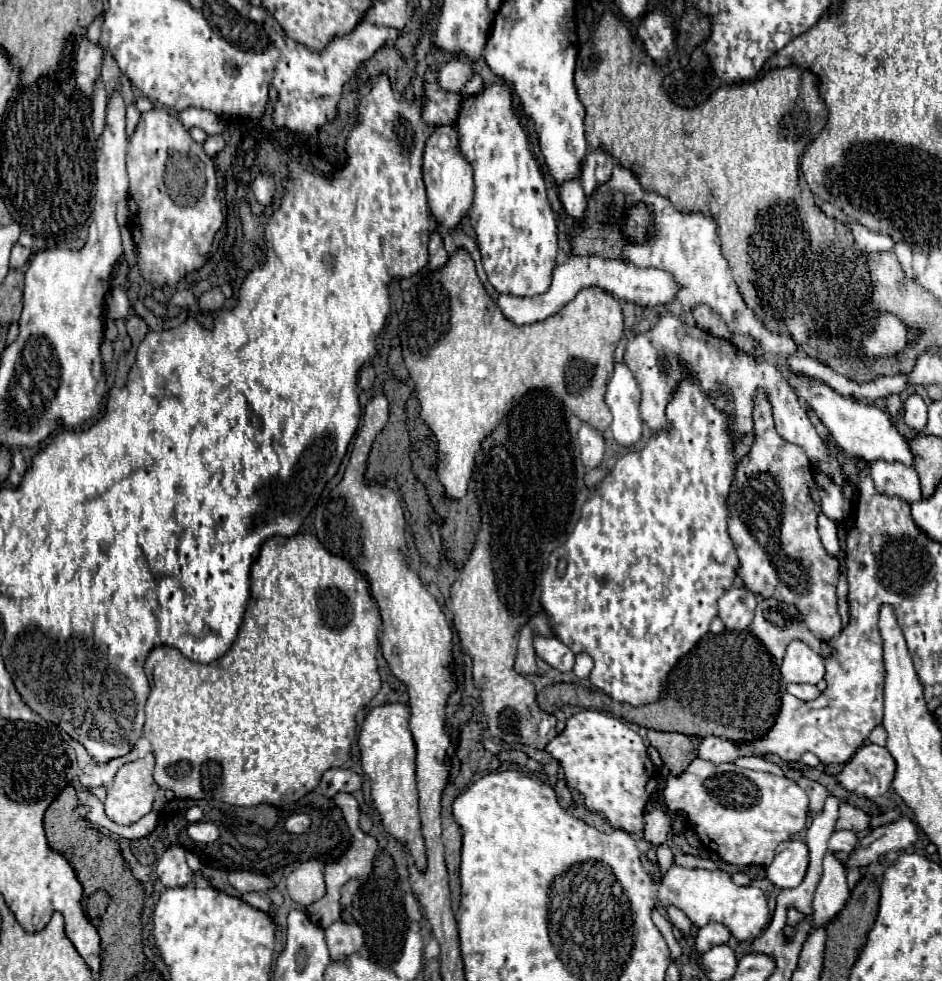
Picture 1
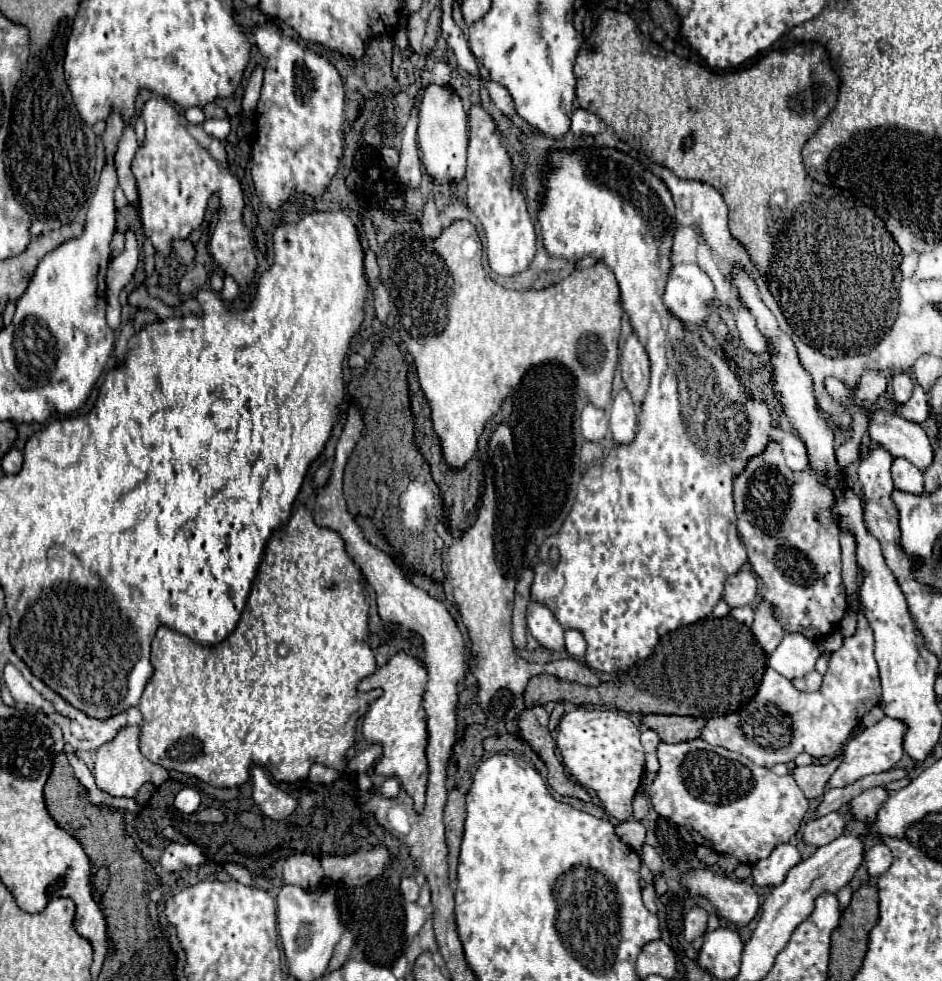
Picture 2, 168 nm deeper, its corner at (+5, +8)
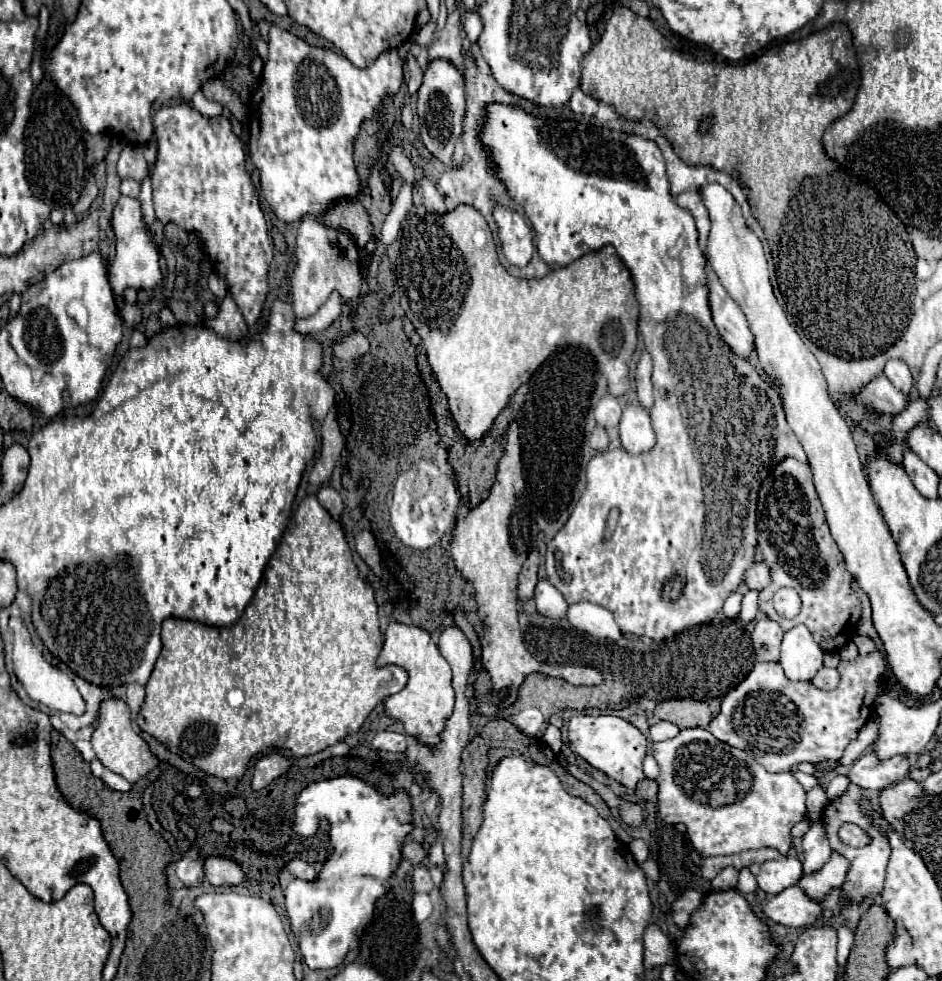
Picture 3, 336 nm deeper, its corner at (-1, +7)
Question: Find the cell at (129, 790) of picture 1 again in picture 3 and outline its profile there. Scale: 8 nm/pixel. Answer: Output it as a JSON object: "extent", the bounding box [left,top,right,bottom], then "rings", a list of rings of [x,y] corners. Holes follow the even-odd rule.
{"extent":[91,699,159,783],"rings":[[[109,699],[101,705],[99,711],[99,725],[95,727],[95,733],[91,737],[93,743],[93,751],[97,755],[97,759],[113,773],[125,777],[129,783],[137,783],[143,775],[147,775],[149,771],[153,771],[159,761],[157,757],[149,751],[149,745],[143,741],[143,737],[133,729],[133,717],[131,717],[131,709],[127,707],[125,701],[119,699]]]}

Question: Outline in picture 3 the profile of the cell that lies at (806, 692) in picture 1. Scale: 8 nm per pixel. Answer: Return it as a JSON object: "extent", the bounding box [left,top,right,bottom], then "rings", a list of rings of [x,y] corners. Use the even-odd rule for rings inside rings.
{"extent":[811,667,839,691],"rings":[[[821,667],[821,669],[819,669],[819,673],[811,679],[811,683],[813,683],[817,689],[823,689],[823,691],[835,689],[835,687],[837,687],[837,683],[839,683],[839,673],[837,673],[837,669]]]}

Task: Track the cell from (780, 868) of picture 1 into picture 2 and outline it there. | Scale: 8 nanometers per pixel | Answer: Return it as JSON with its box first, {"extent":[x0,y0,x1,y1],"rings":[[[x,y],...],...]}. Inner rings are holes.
{"extent":[753,844,801,886],"rings":[[[779,844],[769,858],[755,862],[753,868],[753,882],[757,886],[779,886],[787,872],[801,860],[799,850],[793,844]]]}

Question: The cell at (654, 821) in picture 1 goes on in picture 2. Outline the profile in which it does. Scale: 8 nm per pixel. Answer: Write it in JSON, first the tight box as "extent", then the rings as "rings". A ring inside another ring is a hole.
{"extent":[615,818,645,850],"rings":[[[629,818],[625,822],[617,822],[615,832],[633,850],[639,850],[643,846],[643,842],[645,842],[645,826],[641,822],[637,822],[635,818]]]}

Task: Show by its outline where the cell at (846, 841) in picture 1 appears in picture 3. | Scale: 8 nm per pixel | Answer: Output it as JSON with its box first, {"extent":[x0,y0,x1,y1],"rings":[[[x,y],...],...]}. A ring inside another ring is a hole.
{"extent":[803,821,829,873],"rings":[[[815,821],[811,829],[803,835],[803,873],[817,871],[825,859],[829,859],[829,839],[823,821]]]}

